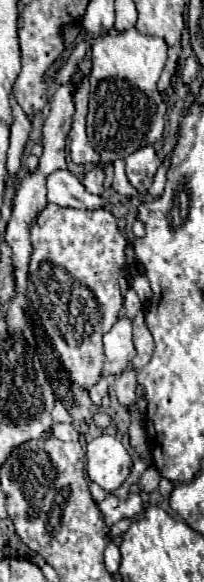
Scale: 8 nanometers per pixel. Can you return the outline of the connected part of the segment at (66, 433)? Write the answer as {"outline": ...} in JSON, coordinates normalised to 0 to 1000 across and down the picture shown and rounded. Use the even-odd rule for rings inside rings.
{"outline":[[[324,727],[265,730],[255,747],[265,747],[275,754],[304,754],[304,758],[382,758],[382,754],[392,754],[382,741],[373,741],[353,730],[324,730]]]}

